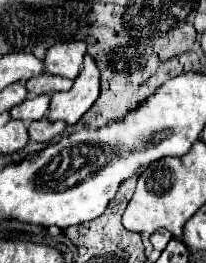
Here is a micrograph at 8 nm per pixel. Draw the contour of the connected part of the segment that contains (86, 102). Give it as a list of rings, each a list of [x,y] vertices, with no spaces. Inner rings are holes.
[[[90,54],[84,58],[80,76],[74,80],[72,90],[56,92],[50,102],[48,120],[64,120],[66,124],[76,124],[82,114],[96,102],[100,94],[100,70]]]

